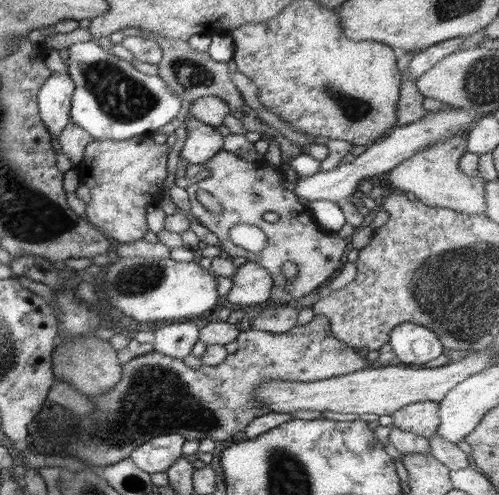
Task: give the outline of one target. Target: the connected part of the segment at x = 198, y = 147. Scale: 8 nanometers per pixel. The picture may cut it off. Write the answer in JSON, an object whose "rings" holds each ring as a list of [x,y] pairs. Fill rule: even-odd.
{"rings":[[[192,102],[188,104],[188,111],[183,119],[186,139],[179,155],[186,160],[187,164],[202,164],[222,149],[223,136],[214,127],[196,120],[190,114],[190,105]]]}

